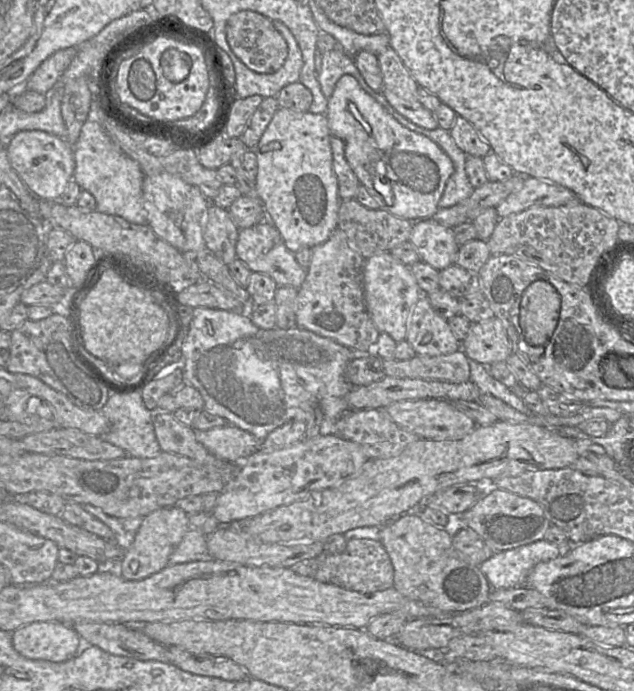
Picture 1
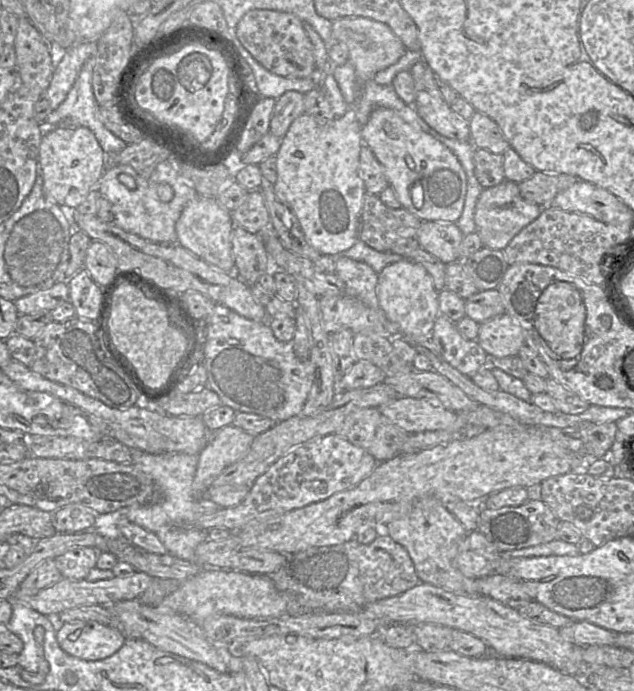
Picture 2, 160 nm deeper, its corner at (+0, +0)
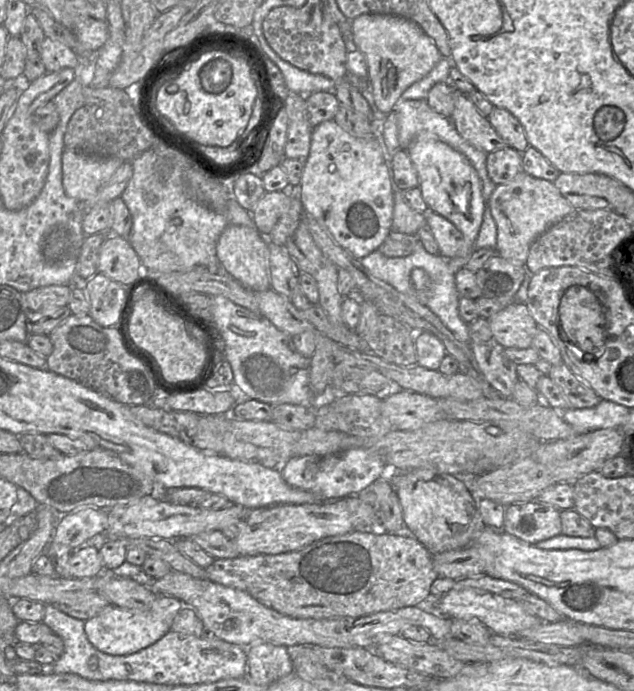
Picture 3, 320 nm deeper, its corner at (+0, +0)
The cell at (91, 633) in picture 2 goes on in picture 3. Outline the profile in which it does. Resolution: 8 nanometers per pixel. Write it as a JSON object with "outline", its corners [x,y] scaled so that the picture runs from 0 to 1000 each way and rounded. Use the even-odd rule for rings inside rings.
{"outline":[[[251,861],[233,883],[194,881],[170,876],[151,891],[134,897],[132,913],[140,929],[158,944],[191,949],[237,935],[270,913],[274,893],[290,874],[279,865]]]}

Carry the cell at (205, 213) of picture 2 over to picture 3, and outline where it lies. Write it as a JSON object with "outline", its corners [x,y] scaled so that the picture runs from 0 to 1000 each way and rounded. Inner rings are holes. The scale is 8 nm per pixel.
{"outline":[[[358,326],[344,344],[341,370],[350,389],[399,421],[426,418],[426,378],[421,347],[401,330]]]}

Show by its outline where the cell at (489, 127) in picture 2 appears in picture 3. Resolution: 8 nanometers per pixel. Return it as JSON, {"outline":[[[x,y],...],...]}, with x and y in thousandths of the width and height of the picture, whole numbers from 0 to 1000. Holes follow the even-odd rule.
{"outline":[[[779,155],[768,171],[801,213],[825,221],[836,211],[826,182],[801,159]]]}

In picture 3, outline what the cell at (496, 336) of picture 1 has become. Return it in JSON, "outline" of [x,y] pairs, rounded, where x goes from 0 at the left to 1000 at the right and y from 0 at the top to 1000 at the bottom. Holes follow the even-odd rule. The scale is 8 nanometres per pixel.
{"outline":[[[809,436],[770,460],[776,493],[792,504],[833,504],[847,479],[847,467],[825,436]]]}

